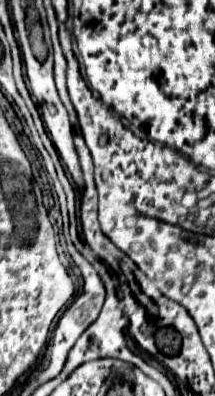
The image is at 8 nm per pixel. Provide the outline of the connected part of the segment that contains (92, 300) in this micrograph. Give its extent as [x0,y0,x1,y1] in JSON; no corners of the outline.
[47,247,105,369]

